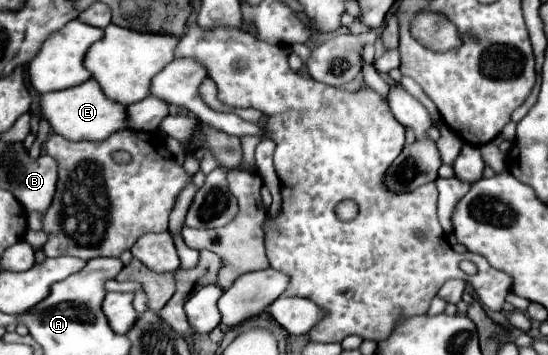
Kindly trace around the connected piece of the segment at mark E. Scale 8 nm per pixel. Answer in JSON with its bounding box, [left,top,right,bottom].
[40,79,126,141]

